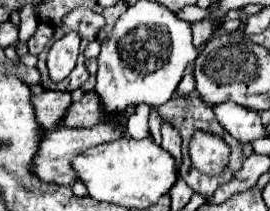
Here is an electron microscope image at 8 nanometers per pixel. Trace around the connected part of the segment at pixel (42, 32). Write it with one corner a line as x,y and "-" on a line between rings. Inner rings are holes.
37,26
37,32
29,38
27,46
29,46
29,54
37,56
49,42
53,40
53,26

